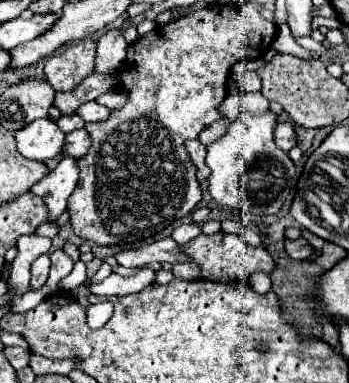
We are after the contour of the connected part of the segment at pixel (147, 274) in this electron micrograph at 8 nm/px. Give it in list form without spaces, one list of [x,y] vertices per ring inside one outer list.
[[[145,268],[141,272],[137,272],[133,278],[123,278],[119,274],[111,274],[109,278],[105,278],[99,284],[89,284],[89,280],[85,282],[85,286],[89,286],[89,290],[93,294],[103,294],[103,296],[127,296],[127,294],[135,294],[141,292],[145,286],[155,282],[155,270],[153,268]]]

